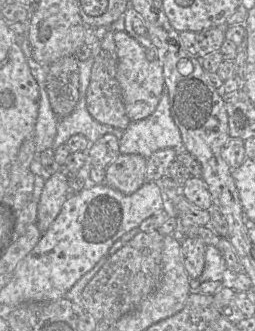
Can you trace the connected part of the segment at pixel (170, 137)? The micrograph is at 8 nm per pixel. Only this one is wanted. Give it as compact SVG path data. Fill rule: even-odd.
M166 86L155 111L145 119L131 122L124 130L119 151L148 158L165 148L184 149L180 130L171 115Z

